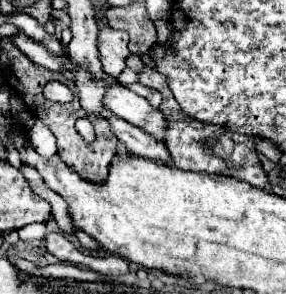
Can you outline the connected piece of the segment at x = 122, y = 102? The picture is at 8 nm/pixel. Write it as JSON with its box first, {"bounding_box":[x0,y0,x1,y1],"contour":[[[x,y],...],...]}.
{"bounding_box":[105,85,167,143],"contour":[[[111,85],[105,95],[105,107],[109,107],[117,117],[129,121],[131,125],[153,135],[157,141],[165,143],[167,119],[159,107],[153,107],[145,97],[129,91],[123,85]]]}

